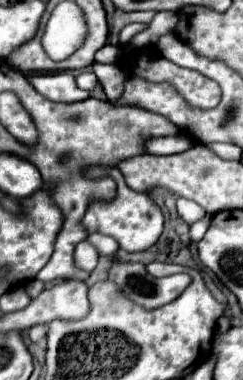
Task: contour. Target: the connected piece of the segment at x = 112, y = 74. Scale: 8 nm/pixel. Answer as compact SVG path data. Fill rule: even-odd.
M92 64L94 74L98 76L108 100L118 100L124 88L124 72L120 70L120 66L114 64Z

